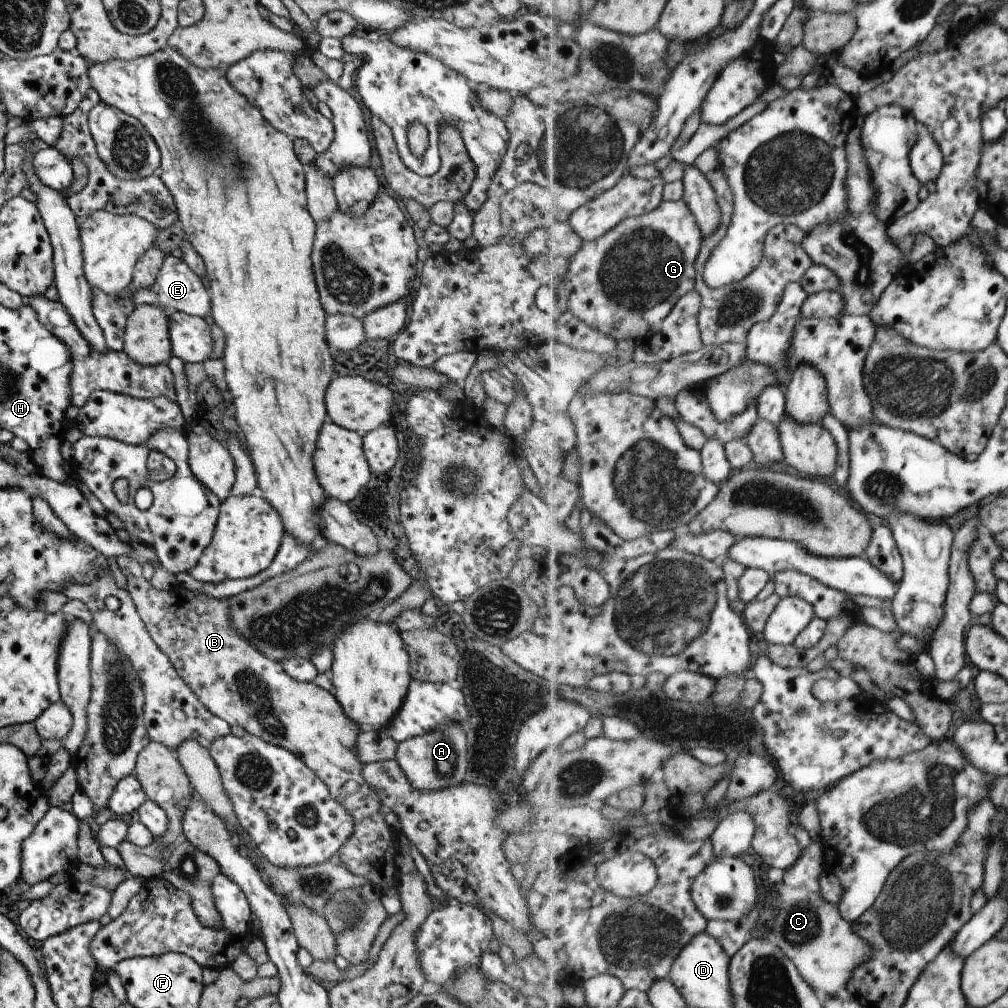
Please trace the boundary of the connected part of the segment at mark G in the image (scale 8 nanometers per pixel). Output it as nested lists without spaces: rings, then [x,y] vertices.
[[[684,198],[678,201],[663,200],[650,213],[632,215],[621,221],[597,241],[584,241],[573,258],[560,264],[573,314],[616,341],[635,338],[640,342],[670,316],[682,296],[696,290],[696,266],[703,241],[696,216]]]

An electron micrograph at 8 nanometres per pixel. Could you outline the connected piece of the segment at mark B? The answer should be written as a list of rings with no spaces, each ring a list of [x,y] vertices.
[[[119,555],[115,557],[115,564],[125,576],[125,590],[154,646],[167,656],[175,672],[183,679],[183,682],[187,683],[199,702],[207,707],[213,716],[224,720],[230,727],[237,724],[245,730],[245,733],[263,739],[266,743],[283,747],[301,759],[303,764],[325,784],[331,798],[335,799],[335,802],[338,802],[339,806],[342,806],[353,819],[353,830],[338,850],[342,865],[351,874],[366,880],[376,890],[395,888],[397,876],[401,873],[393,862],[393,857],[397,852],[391,838],[391,830],[383,820],[385,810],[378,794],[363,778],[363,763],[360,762],[356,753],[355,741],[361,728],[343,712],[337,699],[329,691],[315,684],[297,682],[294,678],[287,676],[278,662],[265,658],[238,635],[229,626],[227,598],[211,599],[200,593],[184,590],[179,599],[173,592],[157,591],[151,587],[149,581],[143,579],[141,563],[133,557]]]

